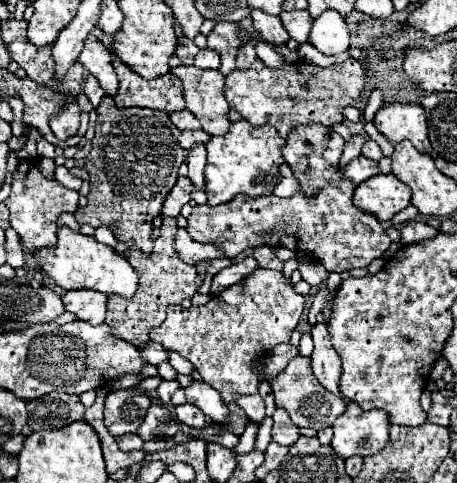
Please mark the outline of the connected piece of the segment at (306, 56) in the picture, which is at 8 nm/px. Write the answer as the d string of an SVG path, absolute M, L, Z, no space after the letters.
M305 42L300 45L297 54L300 62L308 62L320 67L328 67L334 64L341 64L351 57L351 48L338 56L326 56L320 53L314 46Z

